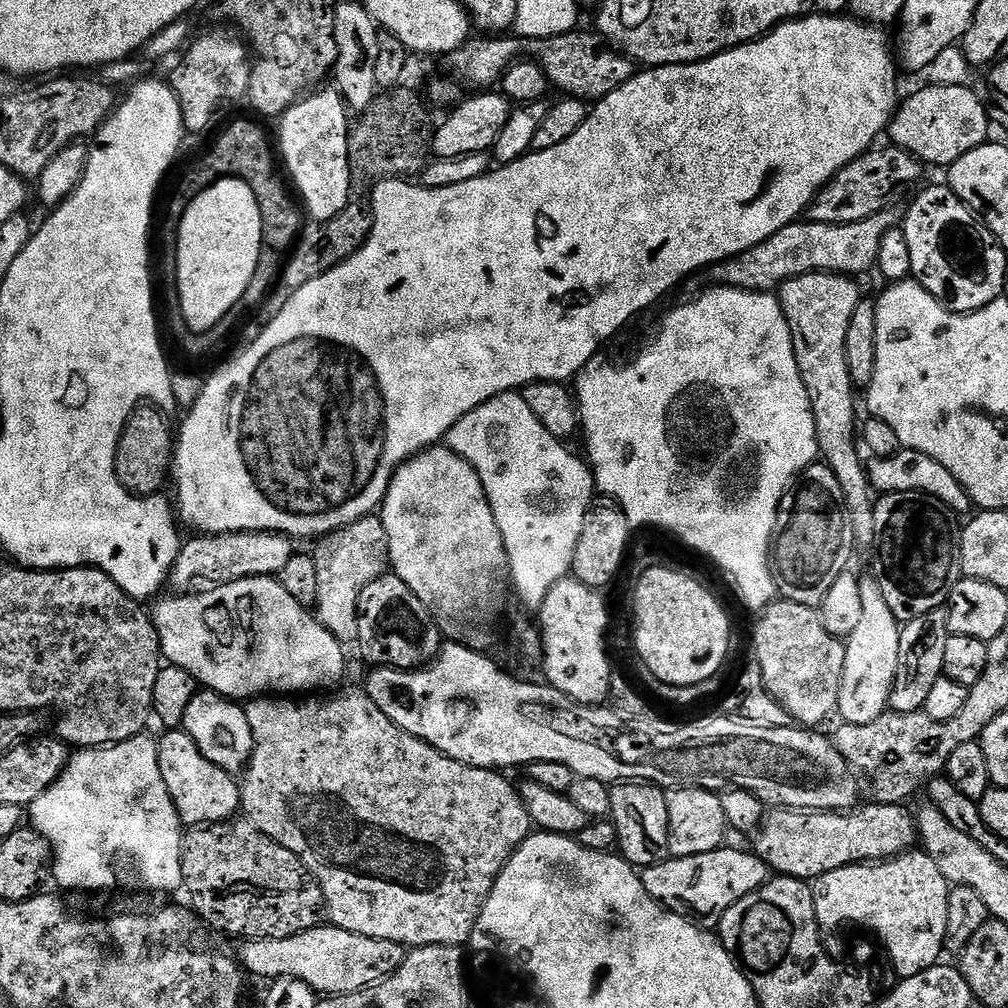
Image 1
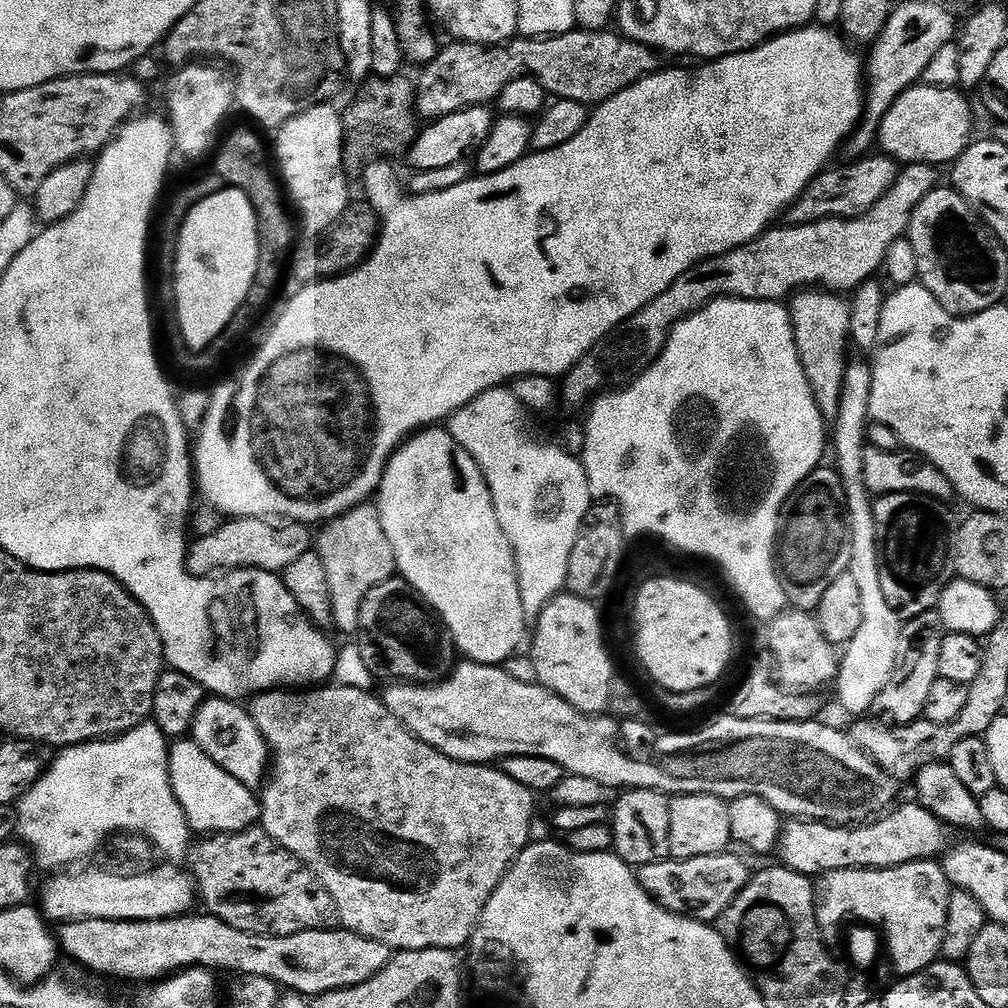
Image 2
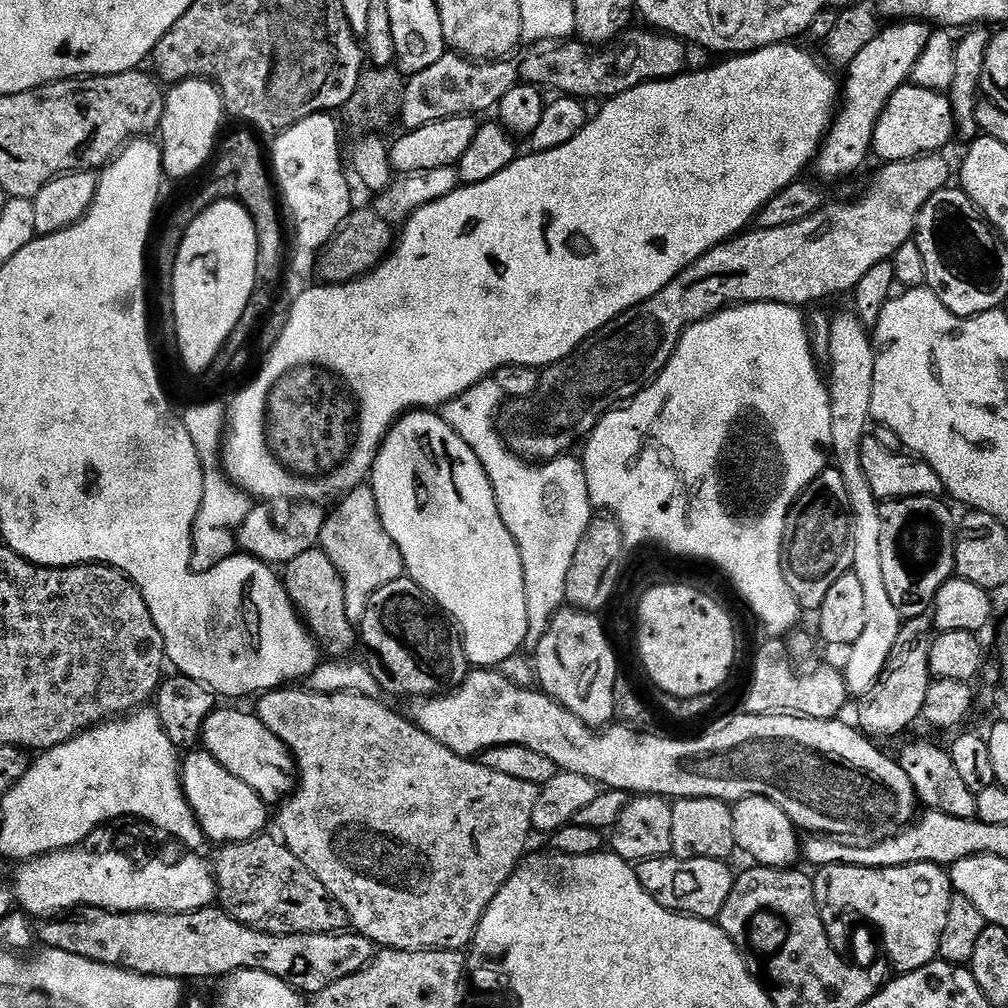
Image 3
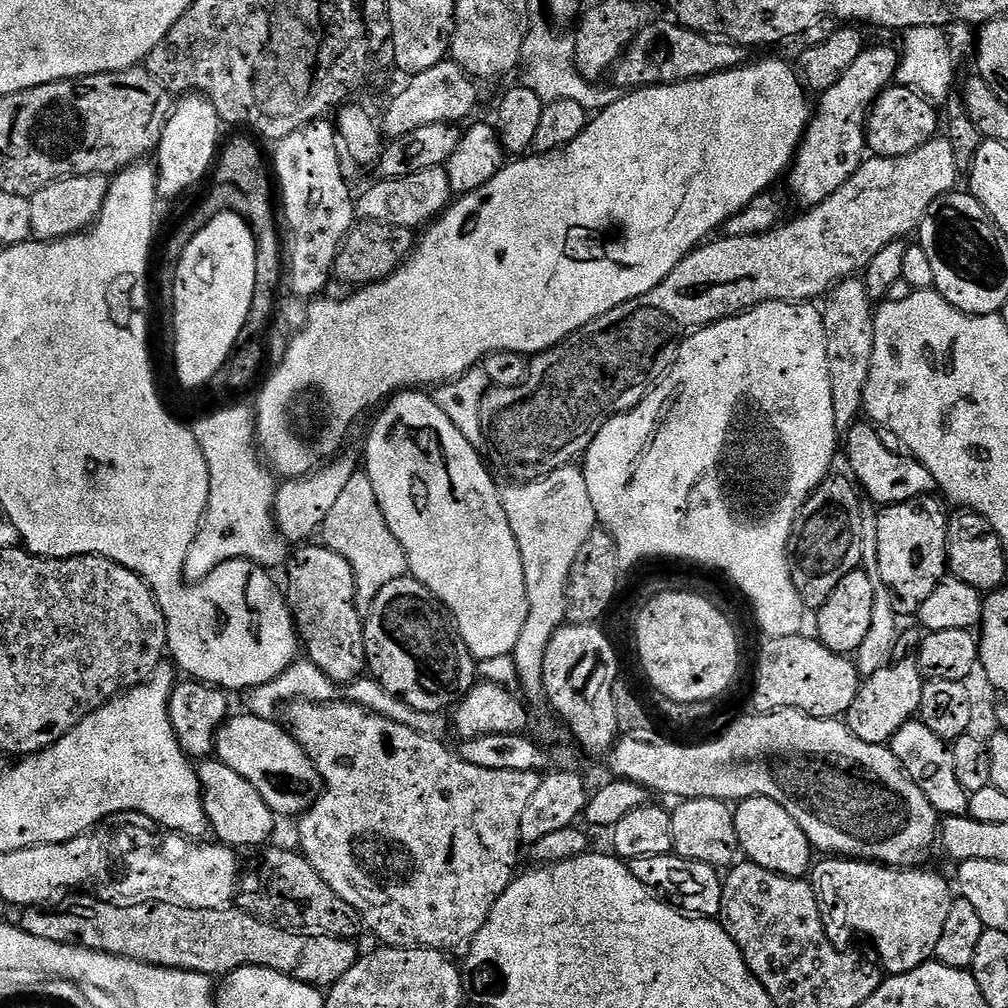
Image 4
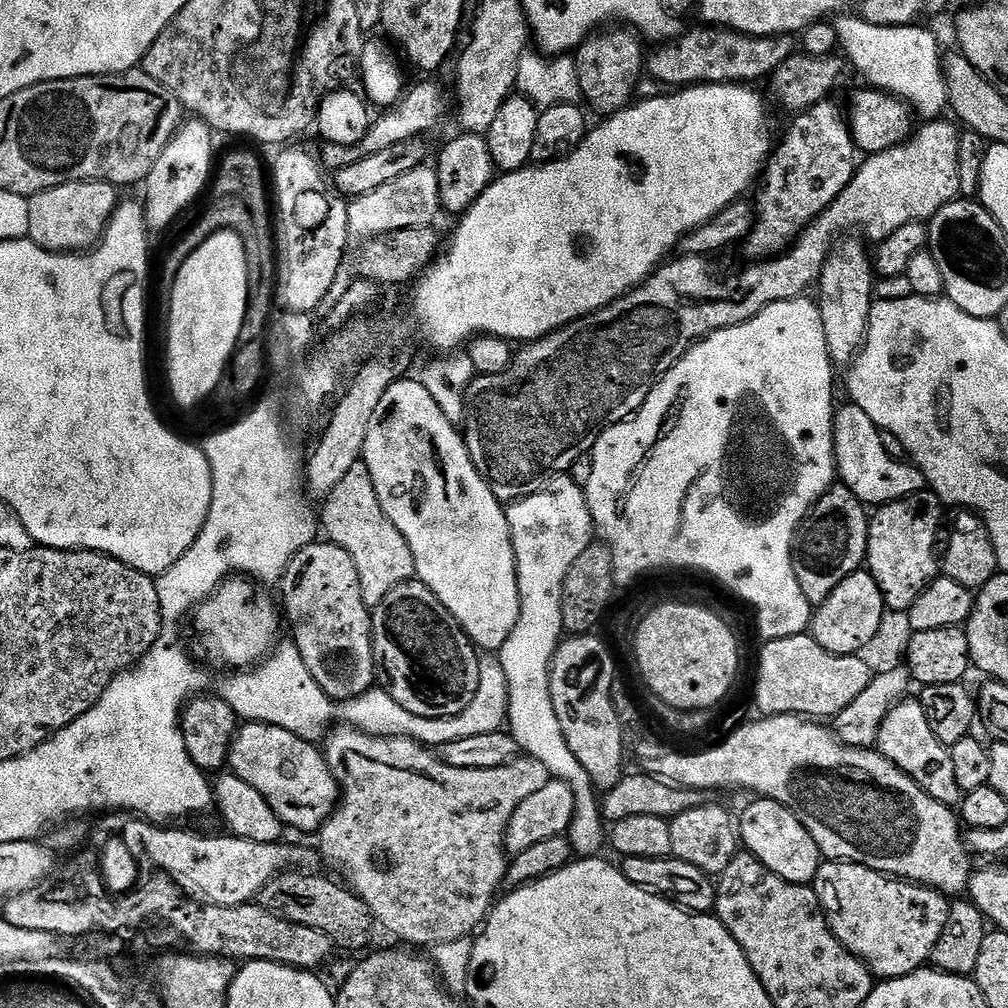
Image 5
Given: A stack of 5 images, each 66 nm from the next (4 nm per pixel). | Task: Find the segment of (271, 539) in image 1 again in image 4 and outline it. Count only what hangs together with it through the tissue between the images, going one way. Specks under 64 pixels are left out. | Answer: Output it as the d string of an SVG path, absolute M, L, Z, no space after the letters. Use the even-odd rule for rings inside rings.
M341 454L316 469L308 475L296 478L288 478L279 485L278 499L274 505L274 519L277 529L282 533L285 541L300 540L296 542L308 542L312 535L319 533L326 522L326 514L334 507L334 501L342 494L346 482L358 470L358 460L347 454Z

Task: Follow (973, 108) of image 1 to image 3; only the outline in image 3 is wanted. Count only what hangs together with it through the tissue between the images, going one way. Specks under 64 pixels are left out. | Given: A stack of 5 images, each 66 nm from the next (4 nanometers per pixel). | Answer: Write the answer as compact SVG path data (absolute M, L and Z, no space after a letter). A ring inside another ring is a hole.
M909 82L894 90L886 102L886 110L882 110L882 118L878 118L876 123L871 151L880 162L893 164L939 153L944 150L940 148L953 143L955 136L955 116L949 97L943 92L920 88Z

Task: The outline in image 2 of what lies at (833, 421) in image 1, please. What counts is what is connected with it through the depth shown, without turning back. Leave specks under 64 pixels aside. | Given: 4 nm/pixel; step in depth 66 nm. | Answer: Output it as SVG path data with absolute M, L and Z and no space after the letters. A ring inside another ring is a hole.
M806 288L791 297L786 307L806 382L825 421L835 421L844 385L844 351L850 348L850 303L843 295L822 288Z

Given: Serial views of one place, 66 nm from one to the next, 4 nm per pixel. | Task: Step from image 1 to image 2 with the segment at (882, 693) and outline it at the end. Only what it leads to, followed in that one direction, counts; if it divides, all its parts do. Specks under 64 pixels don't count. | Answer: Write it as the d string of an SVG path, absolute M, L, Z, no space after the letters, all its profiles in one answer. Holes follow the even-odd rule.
M856 360L847 365L844 370L844 385L842 386L842 398L838 406L838 414L830 428L830 448L836 451L836 461L834 467L840 474L840 480L844 483L844 493L846 494L846 506L848 507L848 525L850 526L850 562L848 570L854 574L854 579L858 585L858 590L862 597L862 626L858 629L858 634L854 634L852 641L843 649L842 659L839 661L839 672L834 681L836 696L840 699L840 704L848 712L853 712L853 717L860 718L873 711L878 694L882 694L882 686L890 678L890 674L896 665L898 658L898 638L902 627L902 618L886 602L886 594L882 594L882 574L878 566L878 534L876 533L876 523L874 522L874 510L872 509L874 497L866 486L864 477L864 450L868 444L868 426L870 423L870 413L872 406L872 374L874 368L871 363L863 364Z

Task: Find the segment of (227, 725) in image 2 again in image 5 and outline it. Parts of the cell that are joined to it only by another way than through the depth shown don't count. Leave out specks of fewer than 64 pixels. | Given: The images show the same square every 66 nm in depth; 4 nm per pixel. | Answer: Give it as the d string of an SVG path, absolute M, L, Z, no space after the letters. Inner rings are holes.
M248 722L237 731L232 743L232 753L229 756L231 771L242 782L250 782L266 802L278 814L278 818L289 829L297 828L300 832L319 833L323 824L331 818L340 802L340 782L334 773L328 769L328 760L324 757L323 751L313 741L303 740L298 734L290 730L282 730L282 726L273 724L257 724Z

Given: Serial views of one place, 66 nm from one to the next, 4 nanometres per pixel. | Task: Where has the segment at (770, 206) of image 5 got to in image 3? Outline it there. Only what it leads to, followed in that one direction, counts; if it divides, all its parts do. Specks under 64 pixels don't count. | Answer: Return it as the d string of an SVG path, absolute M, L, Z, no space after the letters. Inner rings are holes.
M915 18L889 23L850 62L846 69L848 77L842 80L842 107L824 136L814 161L814 169L821 181L842 180L863 166L864 159L870 156L876 123L878 118L882 118L882 110L886 110L886 102L894 90L909 83L914 66L922 56L922 50L926 50L926 42L932 33L933 29L927 23Z

